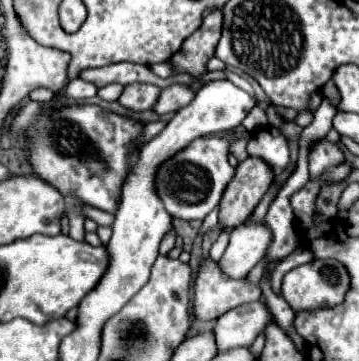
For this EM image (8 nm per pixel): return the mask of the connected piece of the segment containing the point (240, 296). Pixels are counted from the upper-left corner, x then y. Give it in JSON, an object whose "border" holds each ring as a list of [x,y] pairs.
{"border":[[[211,258],[201,264],[193,294],[193,314],[201,320],[217,318],[231,308],[261,298],[259,286],[247,280],[227,278]]]}

